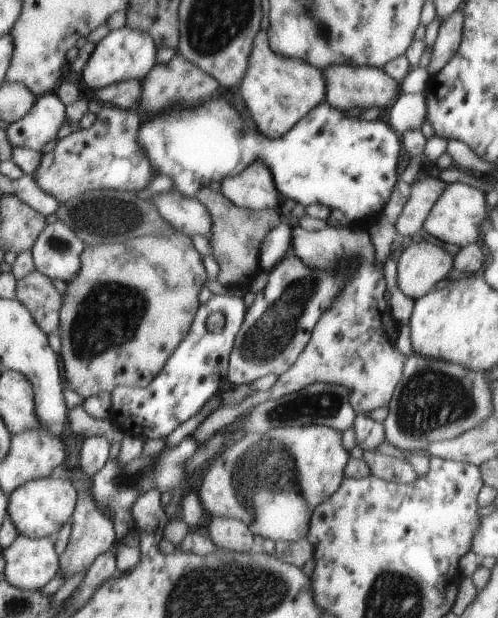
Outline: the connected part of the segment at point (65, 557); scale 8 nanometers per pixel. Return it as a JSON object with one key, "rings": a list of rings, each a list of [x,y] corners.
{"rings":[[[91,477],[83,479],[83,486],[78,491],[75,510],[71,516],[72,531],[69,542],[65,551],[58,557],[60,573],[64,580],[71,578],[77,572],[86,572],[100,554],[112,548],[116,540],[114,524],[98,511],[98,504],[91,494],[91,484]]]}

